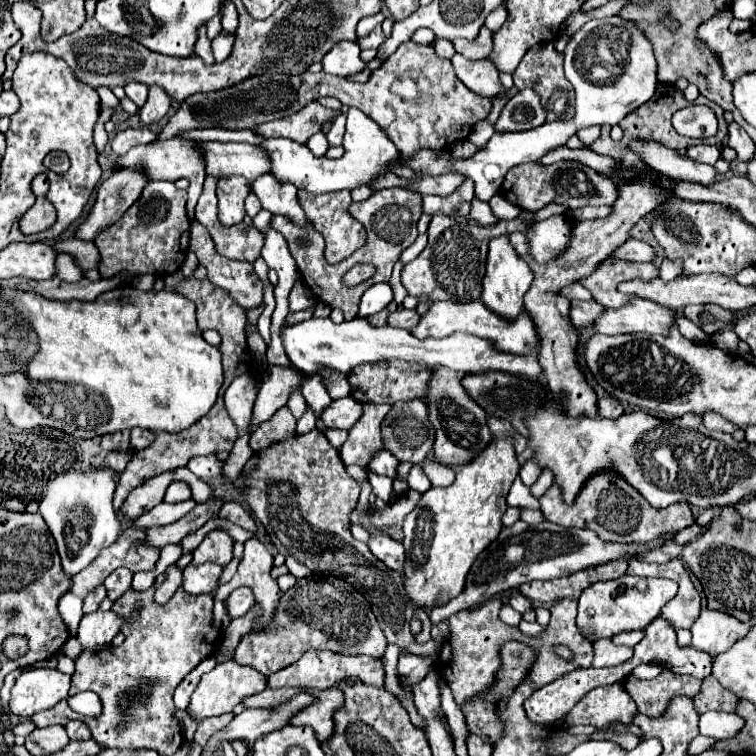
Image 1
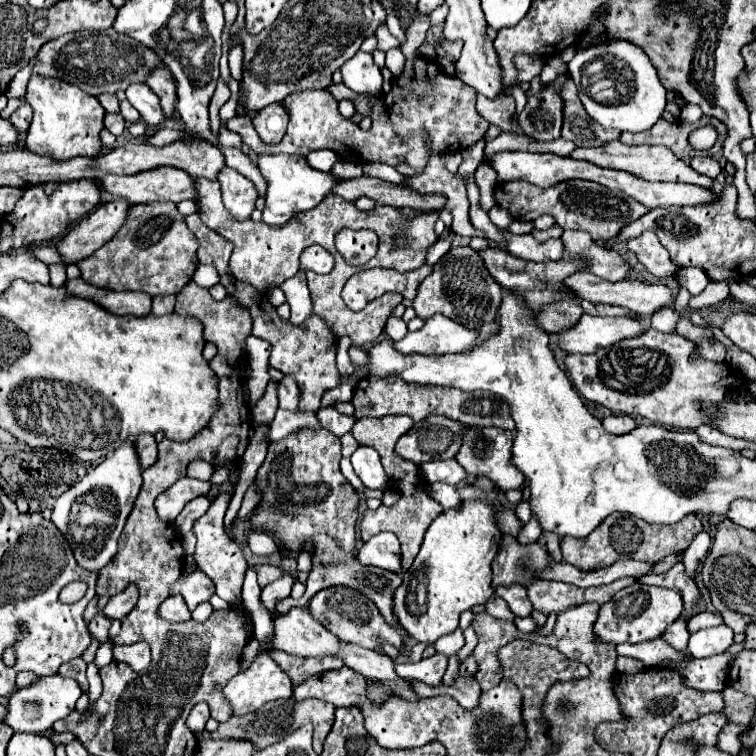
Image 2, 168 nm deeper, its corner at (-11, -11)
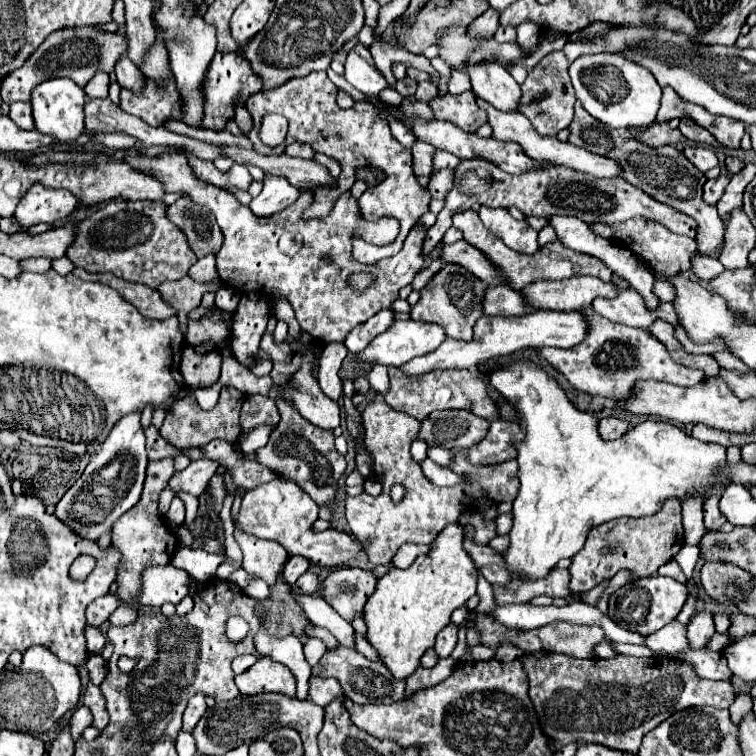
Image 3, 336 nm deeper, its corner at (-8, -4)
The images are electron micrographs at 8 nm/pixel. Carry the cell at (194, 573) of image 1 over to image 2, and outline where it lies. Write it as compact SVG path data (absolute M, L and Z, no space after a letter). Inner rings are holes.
M194 570L190 574L182 574L170 590L170 596L184 598L184 602L188 604L188 610L194 610L200 602L210 600L212 594L214 594L212 580L208 580L208 576L204 576L204 572L200 572L200 570Z

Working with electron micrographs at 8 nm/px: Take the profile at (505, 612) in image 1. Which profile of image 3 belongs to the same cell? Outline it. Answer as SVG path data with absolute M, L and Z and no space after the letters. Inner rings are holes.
M479 577L479 587L477 587L477 595L479 595L479 605L475 611L491 611L497 609L497 601L495 601L495 593L491 589L491 583L485 577Z

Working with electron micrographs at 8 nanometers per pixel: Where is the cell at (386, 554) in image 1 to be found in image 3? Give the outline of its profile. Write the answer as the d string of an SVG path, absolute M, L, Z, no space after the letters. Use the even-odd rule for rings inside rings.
M273 479L265 485L255 487L245 493L243 503L241 503L241 511L237 515L237 523L245 533L251 533L261 539L279 541L287 549L289 555L301 555L317 567L335 569L335 567L341 567L341 565L357 559L359 553L365 551L361 541L351 539L343 531L327 529L321 533L313 533L311 523L315 521L315 511L319 511L319 507L295 483ZM301 501L305 501L305 503L301 503Z

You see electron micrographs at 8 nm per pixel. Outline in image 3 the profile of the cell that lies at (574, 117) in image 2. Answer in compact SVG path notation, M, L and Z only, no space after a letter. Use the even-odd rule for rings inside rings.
M579 101L575 103L575 117L569 125L569 143L619 161L627 169L623 179L627 179L635 187L643 189L657 201L661 201L669 207L675 207L677 211L683 211L689 217L693 217L698 224L697 250L710 257L719 257L723 247L723 233L725 233L723 221L715 207L701 201L701 191L703 191L707 177L693 163L689 163L687 157L683 157L681 149L671 147L671 145L665 145L659 149L647 147L647 145L639 143L627 129L611 129L611 127L603 125L601 121L597 121L595 117L591 117Z

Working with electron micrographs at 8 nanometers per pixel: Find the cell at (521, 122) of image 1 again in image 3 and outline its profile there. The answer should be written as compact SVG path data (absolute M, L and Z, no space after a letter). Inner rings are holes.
M553 51L543 57L533 71L529 71L525 83L521 85L521 105L519 111L531 121L531 125L541 135L557 135L565 129L573 119L573 105L575 105L575 91L571 87L571 79L567 73L569 61L565 59L563 51Z

